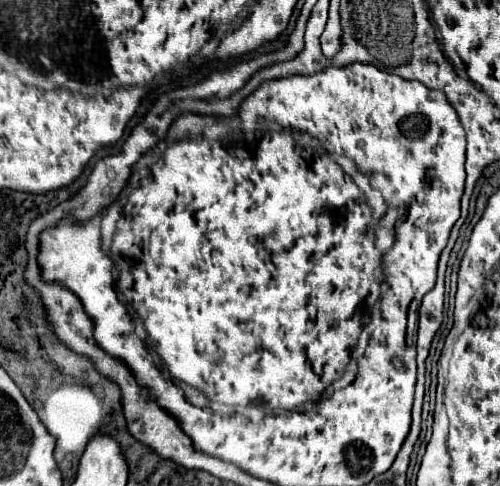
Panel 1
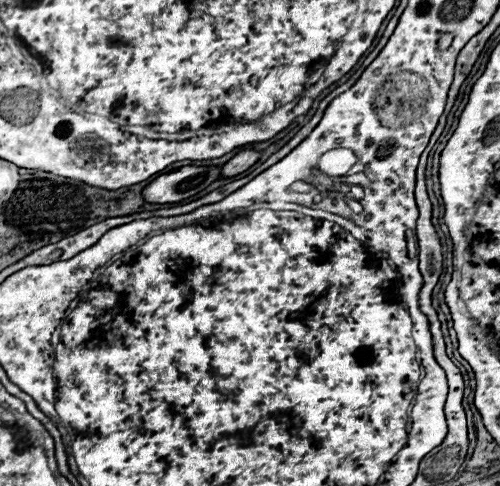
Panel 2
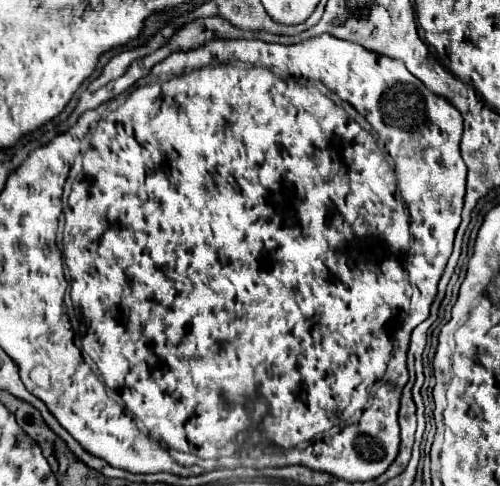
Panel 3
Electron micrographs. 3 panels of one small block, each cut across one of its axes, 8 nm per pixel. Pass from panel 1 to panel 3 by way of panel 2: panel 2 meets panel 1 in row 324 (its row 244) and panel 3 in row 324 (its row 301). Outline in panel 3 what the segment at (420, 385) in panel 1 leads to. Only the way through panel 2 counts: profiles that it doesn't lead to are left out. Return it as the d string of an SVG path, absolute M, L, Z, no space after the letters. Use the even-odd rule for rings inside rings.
M438 294L438 300L434 302L434 306L432 306L432 312L430 312L430 318L428 320L424 320L422 324L418 324L416 328L414 328L414 336L410 338L410 350L408 350L408 360L410 360L410 366L414 364L412 360L416 358L416 356L420 356L422 354L422 350L424 350L424 346L426 346L426 334L428 334L428 328L430 328L430 324L434 322L434 314L436 314L436 308L440 306L440 294Z

